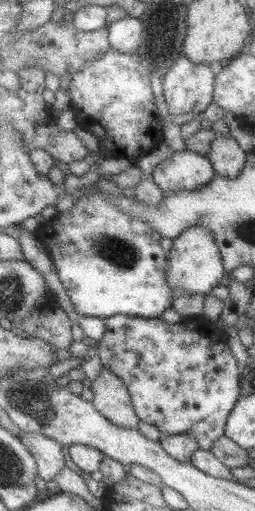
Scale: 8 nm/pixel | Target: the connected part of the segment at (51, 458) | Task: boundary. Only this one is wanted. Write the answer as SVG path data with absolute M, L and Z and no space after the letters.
M21 432L20 437L39 462L40 477L44 481L54 480L54 477L66 467L63 445L58 441L41 433Z

